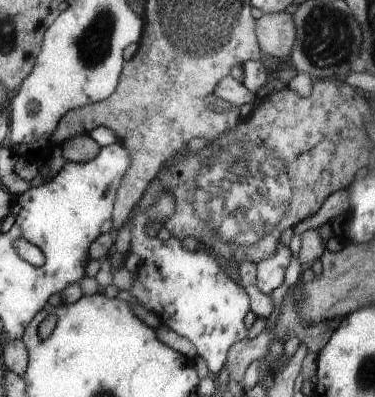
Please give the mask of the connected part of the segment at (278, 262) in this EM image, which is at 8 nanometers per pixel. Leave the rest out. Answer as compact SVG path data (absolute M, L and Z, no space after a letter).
M278 242L275 252L271 256L256 263L256 287L262 294L268 295L272 289L281 285L290 257L288 246Z

